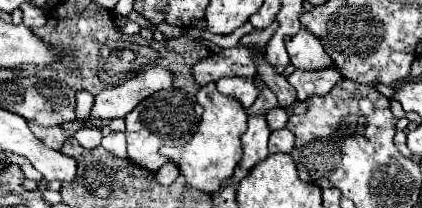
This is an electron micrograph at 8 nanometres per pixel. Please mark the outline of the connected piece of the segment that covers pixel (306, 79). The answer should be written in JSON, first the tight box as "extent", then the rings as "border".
{"extent":[287,65,343,101],"border":[[[331,65],[327,69],[319,69],[319,71],[299,71],[295,69],[293,75],[287,77],[287,81],[297,89],[297,99],[299,101],[307,101],[311,95],[325,95],[329,93],[335,83],[339,83],[343,79],[339,67]]]}

